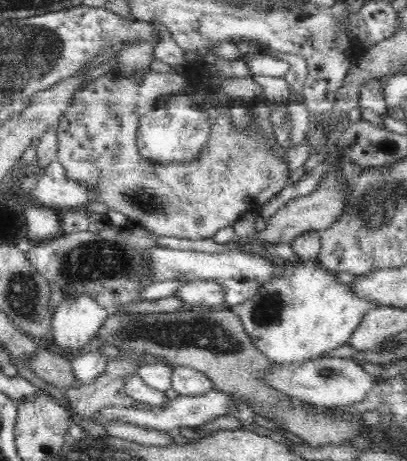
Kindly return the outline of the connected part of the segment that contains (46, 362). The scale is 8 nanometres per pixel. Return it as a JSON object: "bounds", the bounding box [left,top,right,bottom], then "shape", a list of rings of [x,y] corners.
{"bounds":[26,348,81,390],"shape":[[[42,348],[36,354],[32,354],[32,358],[26,360],[26,366],[31,368],[42,380],[61,390],[81,386],[72,373],[71,361],[61,358],[49,348]]]}

